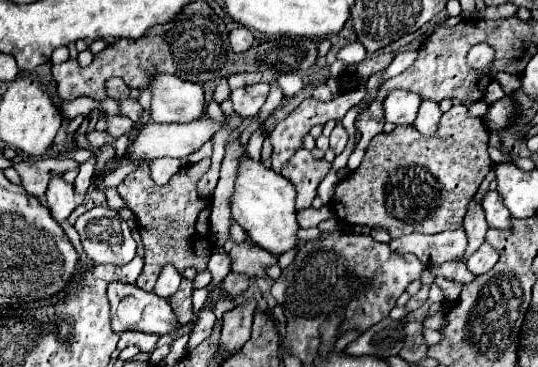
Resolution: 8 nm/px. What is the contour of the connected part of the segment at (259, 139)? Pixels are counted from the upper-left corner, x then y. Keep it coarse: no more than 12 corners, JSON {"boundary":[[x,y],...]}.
{"boundary":[[260,126],[248,142],[246,158],[261,161],[261,148],[266,134]]}

